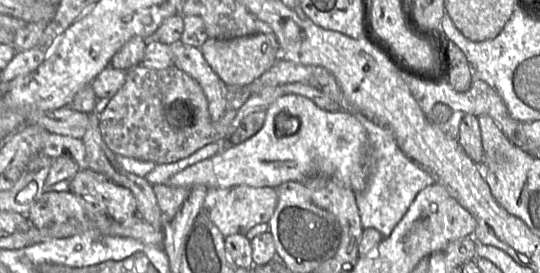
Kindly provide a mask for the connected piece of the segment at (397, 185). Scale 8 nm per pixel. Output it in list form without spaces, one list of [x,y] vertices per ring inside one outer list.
[[[361,113],[353,114],[367,132],[368,144],[365,154],[367,187],[362,193],[356,194],[357,206],[363,229],[374,228],[383,238],[390,236],[399,221],[406,214],[417,194],[425,187],[434,183],[432,176],[409,159],[399,148],[393,132],[379,123],[372,121]]]

